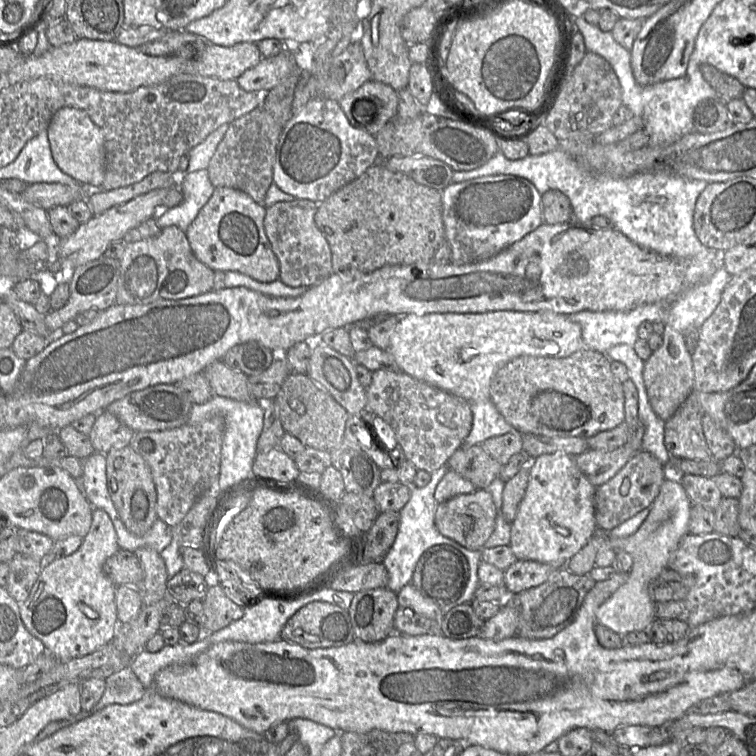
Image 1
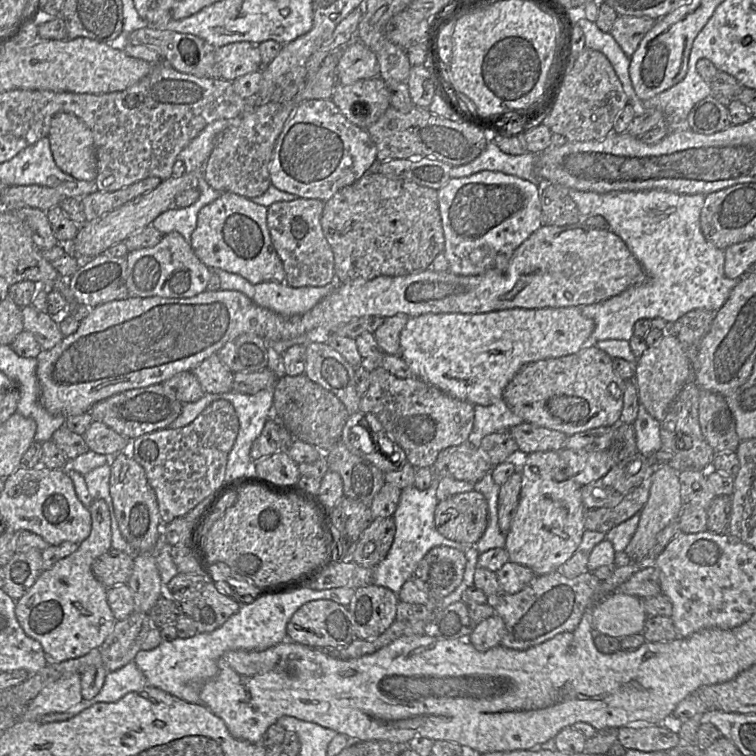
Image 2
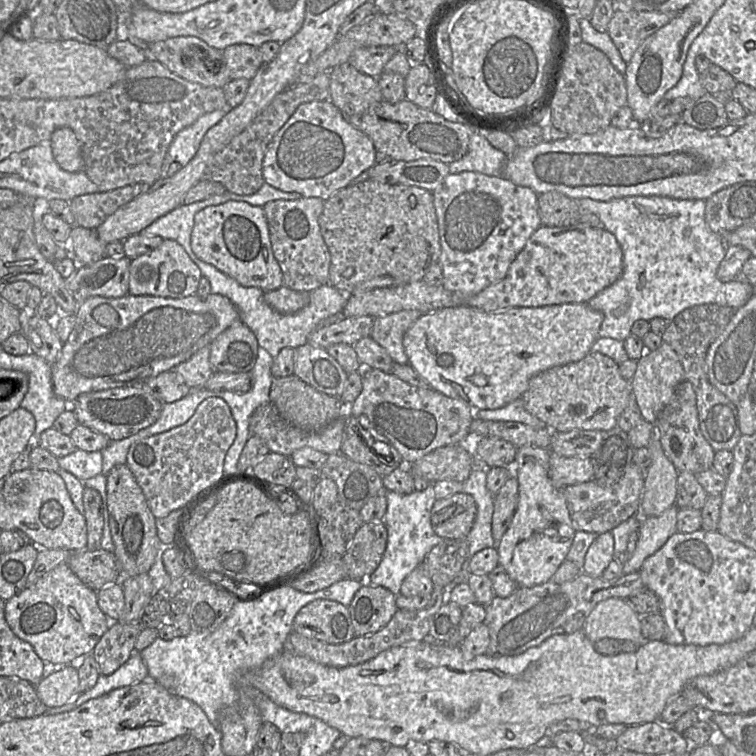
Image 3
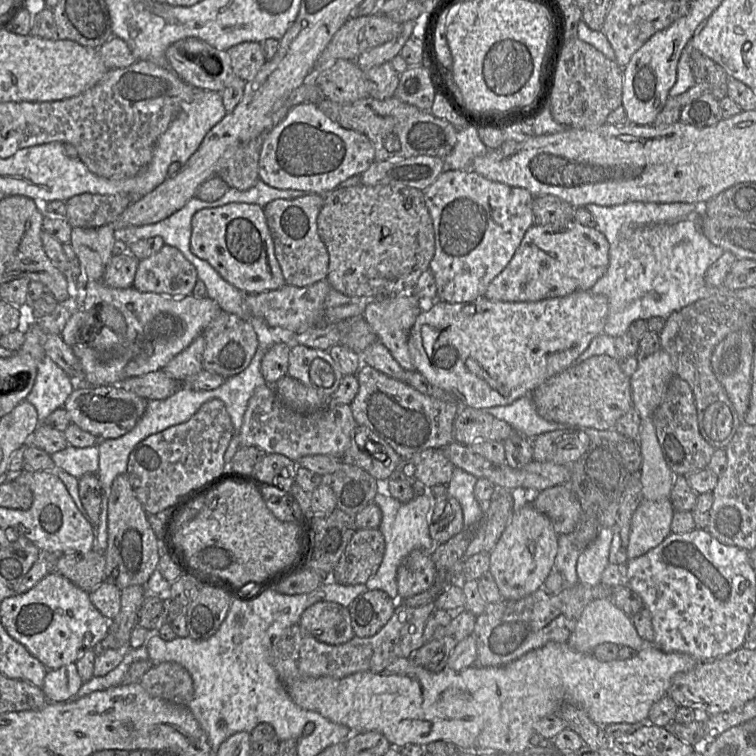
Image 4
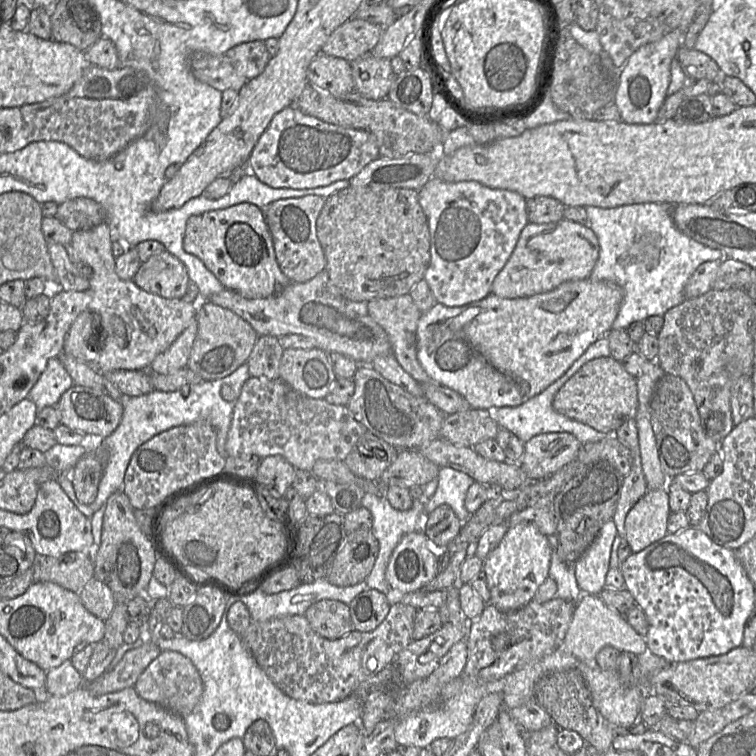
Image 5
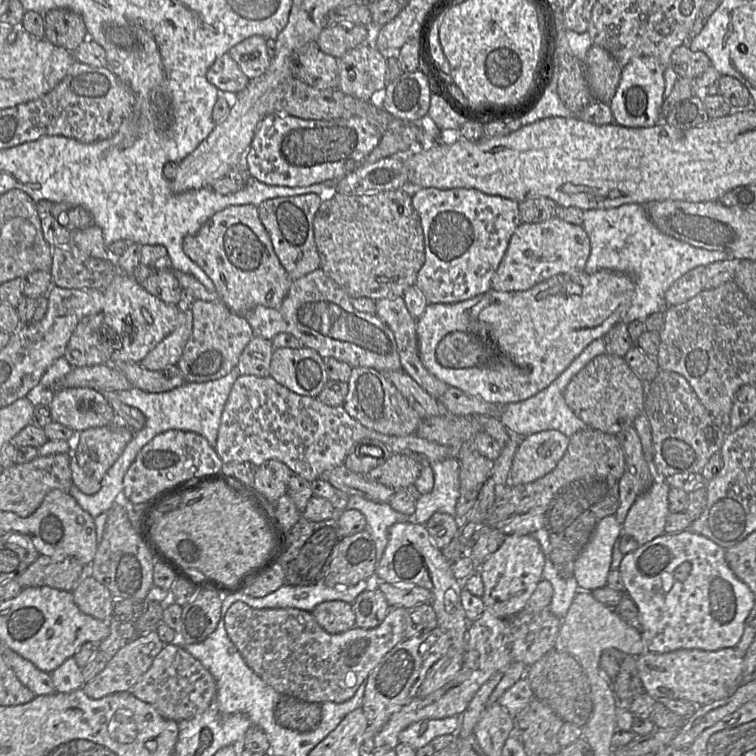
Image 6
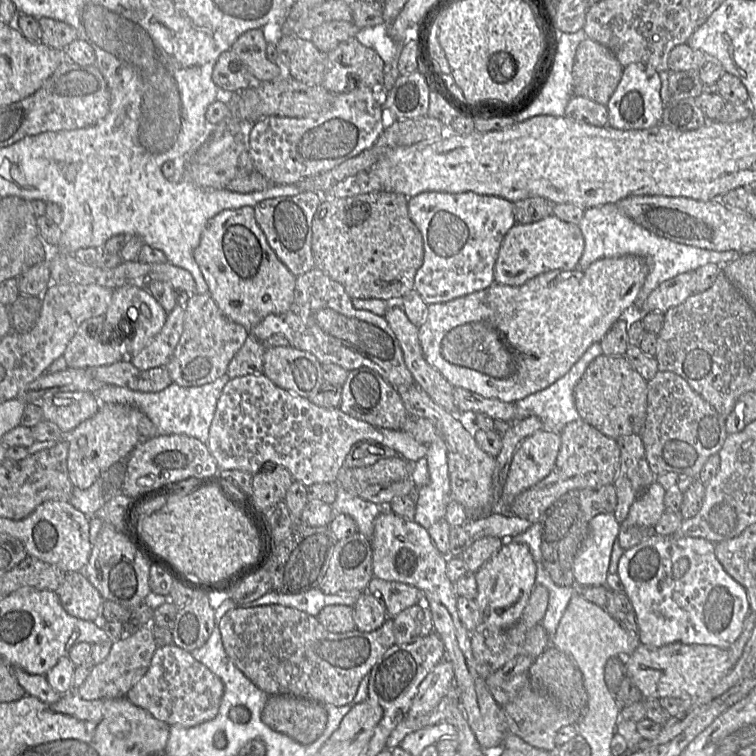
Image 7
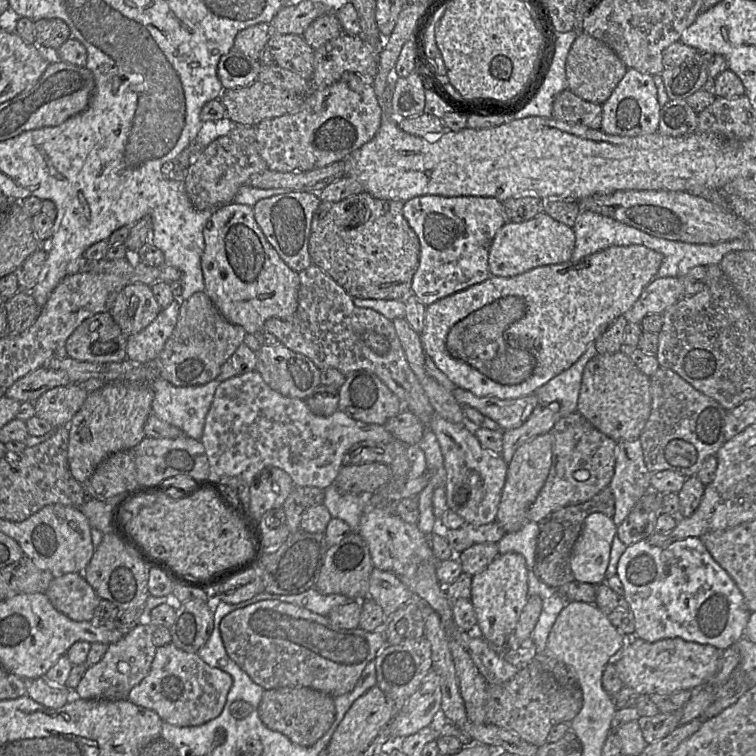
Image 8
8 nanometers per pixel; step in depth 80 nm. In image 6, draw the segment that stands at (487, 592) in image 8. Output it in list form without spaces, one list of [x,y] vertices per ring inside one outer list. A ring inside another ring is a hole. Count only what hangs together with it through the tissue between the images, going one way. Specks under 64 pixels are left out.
[[[507,535],[501,546],[479,567],[484,584],[482,600],[485,609],[498,617],[509,617],[522,611],[543,579],[544,564],[545,555],[533,535]]]

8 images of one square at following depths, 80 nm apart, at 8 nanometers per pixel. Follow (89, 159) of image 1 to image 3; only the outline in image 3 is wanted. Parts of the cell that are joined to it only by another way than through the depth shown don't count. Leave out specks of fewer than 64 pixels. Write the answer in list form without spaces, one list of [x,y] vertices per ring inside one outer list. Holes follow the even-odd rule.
[[[56,129],[50,138],[52,153],[58,165],[67,172],[79,172],[85,168],[79,141],[72,129]]]

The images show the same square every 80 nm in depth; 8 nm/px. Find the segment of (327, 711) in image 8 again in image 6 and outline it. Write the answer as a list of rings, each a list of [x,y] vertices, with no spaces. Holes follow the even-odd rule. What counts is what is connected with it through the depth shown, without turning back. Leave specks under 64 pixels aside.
[[[283,697],[274,709],[274,719],[282,727],[307,732],[321,721],[321,704]]]

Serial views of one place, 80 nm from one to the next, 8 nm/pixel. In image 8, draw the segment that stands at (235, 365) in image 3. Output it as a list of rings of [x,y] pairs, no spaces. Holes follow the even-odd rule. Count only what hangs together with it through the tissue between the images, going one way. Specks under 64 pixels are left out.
[[[196,292],[181,303],[176,326],[155,359],[159,377],[176,387],[206,384],[217,378],[223,364],[231,357],[248,334],[245,329],[226,320],[205,292]]]

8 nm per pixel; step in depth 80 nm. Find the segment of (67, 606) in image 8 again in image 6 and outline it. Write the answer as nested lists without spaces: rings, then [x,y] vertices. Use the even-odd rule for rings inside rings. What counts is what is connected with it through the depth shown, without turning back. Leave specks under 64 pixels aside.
[[[92,576],[84,578],[72,594],[83,613],[99,620],[109,620],[113,616],[115,601],[110,591]]]

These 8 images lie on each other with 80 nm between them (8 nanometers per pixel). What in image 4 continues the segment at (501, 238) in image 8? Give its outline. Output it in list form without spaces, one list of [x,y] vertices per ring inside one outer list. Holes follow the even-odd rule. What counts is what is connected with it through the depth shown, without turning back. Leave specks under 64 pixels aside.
[[[570,220],[567,223],[533,225],[504,270],[496,276],[483,297],[491,301],[536,302],[587,291],[605,274],[609,243],[596,228]]]

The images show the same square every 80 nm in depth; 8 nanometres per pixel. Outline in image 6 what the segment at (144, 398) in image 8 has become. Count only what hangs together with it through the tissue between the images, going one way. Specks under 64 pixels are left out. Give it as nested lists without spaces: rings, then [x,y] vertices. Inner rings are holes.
[[[120,425],[89,428],[75,433],[74,446],[68,452],[73,485],[86,495],[98,492],[102,478],[131,441],[133,433],[128,427]]]

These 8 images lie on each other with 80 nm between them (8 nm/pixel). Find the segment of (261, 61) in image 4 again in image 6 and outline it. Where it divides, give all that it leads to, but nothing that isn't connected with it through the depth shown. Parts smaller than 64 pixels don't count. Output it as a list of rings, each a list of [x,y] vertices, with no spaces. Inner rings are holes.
[[[253,35],[233,46],[228,52],[250,80],[263,75],[270,66],[266,40],[263,36]]]

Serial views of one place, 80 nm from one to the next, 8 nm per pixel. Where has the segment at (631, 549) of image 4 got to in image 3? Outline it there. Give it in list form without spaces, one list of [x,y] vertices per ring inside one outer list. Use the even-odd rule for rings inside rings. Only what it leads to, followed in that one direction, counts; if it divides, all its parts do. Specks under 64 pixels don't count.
[[[674,505],[658,516],[644,518],[640,523],[636,548],[623,565],[623,574],[638,572],[644,561],[656,553],[677,530],[677,512]]]

